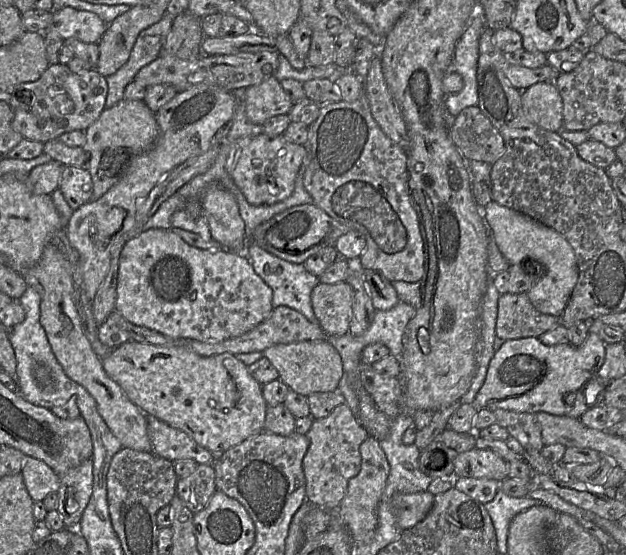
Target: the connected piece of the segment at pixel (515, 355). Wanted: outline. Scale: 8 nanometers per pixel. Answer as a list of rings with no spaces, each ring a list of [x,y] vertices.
[[[591,332],[579,346],[571,343],[544,345],[537,337],[506,340],[494,353],[485,381],[472,405],[477,410],[501,408],[534,414],[566,415],[571,405],[565,403],[565,396],[576,392],[596,375],[605,360],[605,346],[606,343]]]

